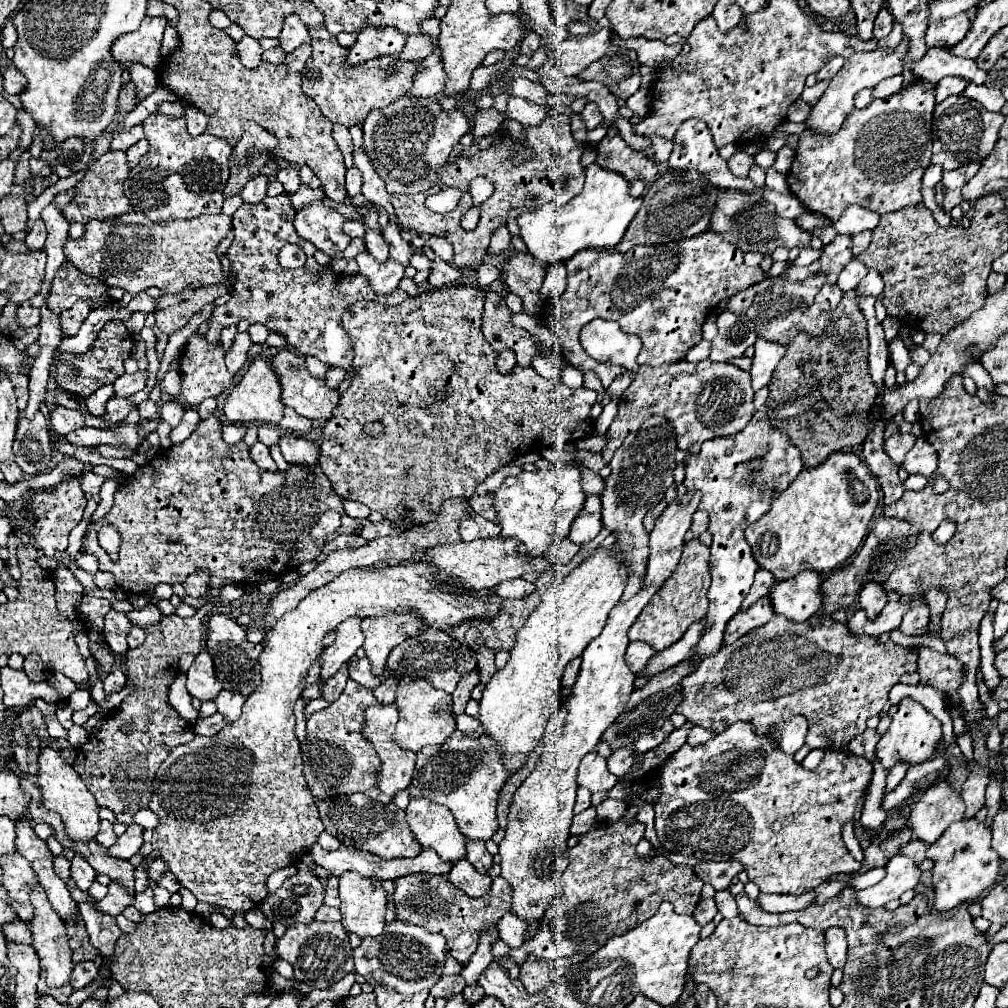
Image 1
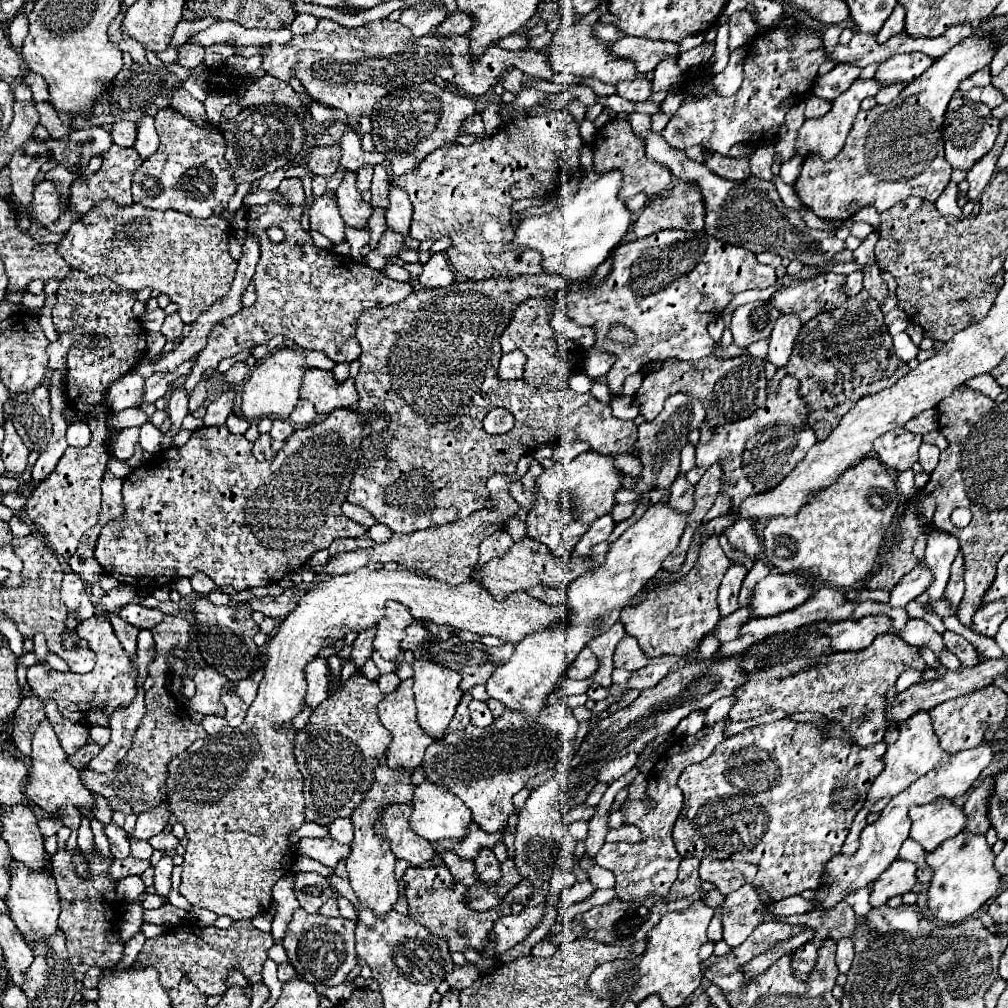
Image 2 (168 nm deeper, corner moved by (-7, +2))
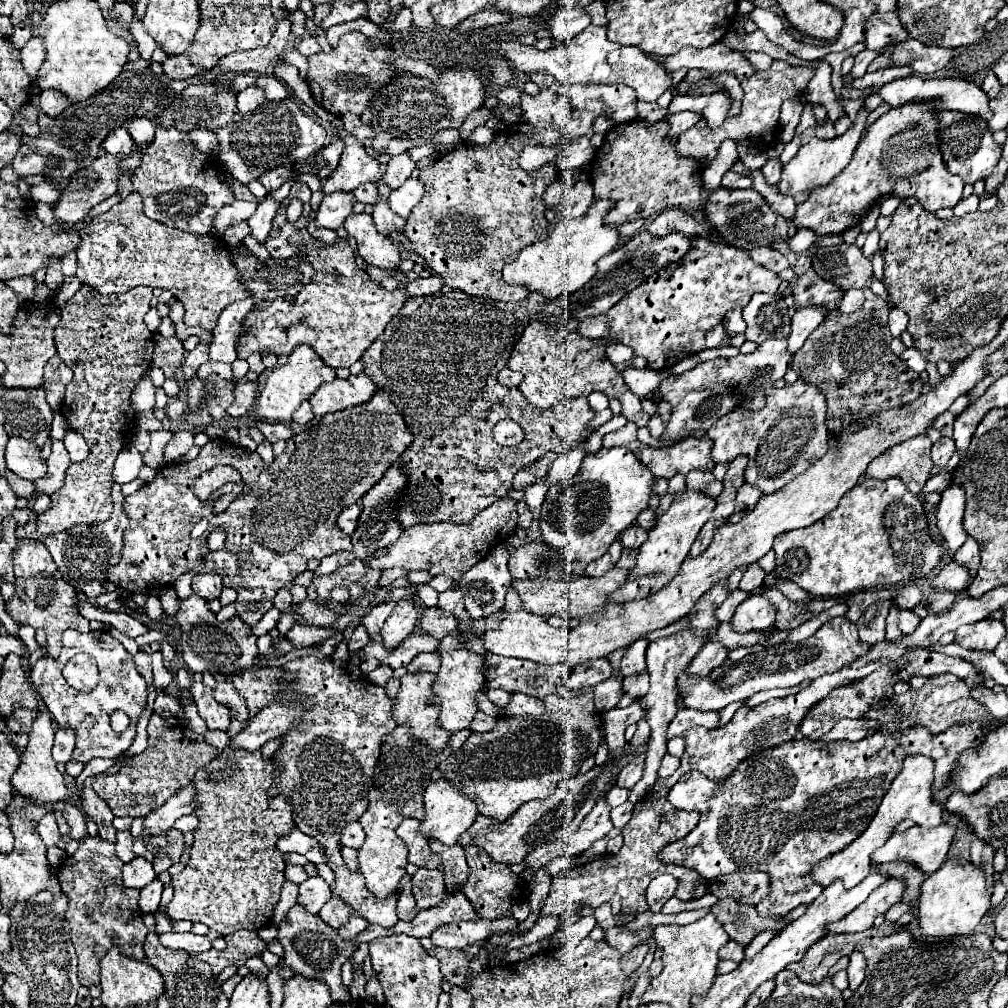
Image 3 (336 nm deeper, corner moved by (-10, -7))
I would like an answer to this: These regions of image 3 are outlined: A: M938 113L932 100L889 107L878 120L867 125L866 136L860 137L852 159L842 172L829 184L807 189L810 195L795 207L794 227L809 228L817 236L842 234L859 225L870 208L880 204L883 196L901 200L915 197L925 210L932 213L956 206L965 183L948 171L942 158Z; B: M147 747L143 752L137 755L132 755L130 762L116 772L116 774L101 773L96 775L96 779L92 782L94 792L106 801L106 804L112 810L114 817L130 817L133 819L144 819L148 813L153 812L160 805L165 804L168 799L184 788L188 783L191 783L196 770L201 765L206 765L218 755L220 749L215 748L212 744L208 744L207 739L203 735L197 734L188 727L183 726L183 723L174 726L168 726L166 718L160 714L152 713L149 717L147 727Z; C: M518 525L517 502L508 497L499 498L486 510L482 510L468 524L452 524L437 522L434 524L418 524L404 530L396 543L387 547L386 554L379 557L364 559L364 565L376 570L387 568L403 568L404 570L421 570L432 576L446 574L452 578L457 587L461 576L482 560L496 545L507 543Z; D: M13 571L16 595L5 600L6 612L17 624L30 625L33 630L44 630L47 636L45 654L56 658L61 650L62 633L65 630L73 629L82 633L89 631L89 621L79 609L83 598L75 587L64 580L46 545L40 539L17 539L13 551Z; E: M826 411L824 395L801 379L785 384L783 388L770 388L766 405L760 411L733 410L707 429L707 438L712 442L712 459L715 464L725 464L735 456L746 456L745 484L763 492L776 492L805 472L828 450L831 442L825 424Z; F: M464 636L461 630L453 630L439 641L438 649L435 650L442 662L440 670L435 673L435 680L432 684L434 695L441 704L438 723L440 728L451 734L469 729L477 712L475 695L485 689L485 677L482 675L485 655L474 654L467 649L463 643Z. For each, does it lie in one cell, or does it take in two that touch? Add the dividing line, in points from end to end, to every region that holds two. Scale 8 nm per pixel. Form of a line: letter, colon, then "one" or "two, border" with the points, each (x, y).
A: one
B: one
C: one
D: one
E: one
F: one

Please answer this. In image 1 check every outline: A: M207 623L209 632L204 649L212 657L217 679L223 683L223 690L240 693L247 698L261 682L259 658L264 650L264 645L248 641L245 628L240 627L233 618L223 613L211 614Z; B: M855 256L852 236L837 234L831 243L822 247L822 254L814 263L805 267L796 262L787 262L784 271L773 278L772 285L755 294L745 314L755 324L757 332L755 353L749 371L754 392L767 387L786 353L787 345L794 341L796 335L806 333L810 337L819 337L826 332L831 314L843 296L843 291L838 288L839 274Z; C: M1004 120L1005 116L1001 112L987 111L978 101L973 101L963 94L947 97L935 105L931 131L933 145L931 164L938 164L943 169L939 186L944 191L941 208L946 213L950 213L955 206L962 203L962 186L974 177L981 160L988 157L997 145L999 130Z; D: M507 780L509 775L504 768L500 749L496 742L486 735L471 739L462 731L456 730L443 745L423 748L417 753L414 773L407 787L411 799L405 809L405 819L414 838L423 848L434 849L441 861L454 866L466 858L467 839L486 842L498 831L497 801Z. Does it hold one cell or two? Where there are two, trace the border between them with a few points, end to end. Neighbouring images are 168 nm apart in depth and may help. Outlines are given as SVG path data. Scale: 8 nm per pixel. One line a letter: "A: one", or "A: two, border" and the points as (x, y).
A: one
B: two, border (757, 338), (764, 337), (786, 346)
C: two, border (981, 159), (976, 157), (960, 167), (943, 170)
D: two, border (411, 798), (422, 796), (427, 800), (443, 805), (455, 820), (457, 828), (467, 838)

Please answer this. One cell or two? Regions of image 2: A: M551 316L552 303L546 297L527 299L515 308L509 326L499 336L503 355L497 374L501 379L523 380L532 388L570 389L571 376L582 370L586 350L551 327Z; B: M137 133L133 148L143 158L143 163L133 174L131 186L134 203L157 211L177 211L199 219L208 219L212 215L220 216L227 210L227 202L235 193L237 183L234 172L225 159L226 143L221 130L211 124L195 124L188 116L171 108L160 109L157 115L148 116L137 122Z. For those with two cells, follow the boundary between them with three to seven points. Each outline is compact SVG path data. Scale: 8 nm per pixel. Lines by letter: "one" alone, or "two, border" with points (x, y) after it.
A: two, border (503, 354), (517, 349), (525, 356), (522, 379)
B: two, border (154, 116), (153, 125), (158, 137), (158, 146), (154, 152), (143, 160)

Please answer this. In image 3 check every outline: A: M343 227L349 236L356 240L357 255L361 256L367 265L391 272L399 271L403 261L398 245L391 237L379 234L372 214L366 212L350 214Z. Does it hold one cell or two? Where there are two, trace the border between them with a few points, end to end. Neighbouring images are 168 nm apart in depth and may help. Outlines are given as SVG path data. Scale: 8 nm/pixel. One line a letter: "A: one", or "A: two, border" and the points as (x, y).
A: one

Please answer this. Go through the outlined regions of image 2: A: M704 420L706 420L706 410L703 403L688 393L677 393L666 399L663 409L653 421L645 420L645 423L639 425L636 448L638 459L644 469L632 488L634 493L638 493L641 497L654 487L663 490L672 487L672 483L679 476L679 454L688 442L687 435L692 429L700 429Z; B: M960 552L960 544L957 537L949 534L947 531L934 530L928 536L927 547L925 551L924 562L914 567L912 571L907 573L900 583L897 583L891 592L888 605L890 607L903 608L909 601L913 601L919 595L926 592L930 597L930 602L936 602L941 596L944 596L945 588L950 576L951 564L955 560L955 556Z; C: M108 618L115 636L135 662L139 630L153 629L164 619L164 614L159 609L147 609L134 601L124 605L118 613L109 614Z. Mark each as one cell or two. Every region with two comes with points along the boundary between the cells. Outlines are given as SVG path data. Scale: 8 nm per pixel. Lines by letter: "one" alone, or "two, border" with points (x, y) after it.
A: one
B: two, border (922, 563), (929, 568), (933, 577), (926, 591)
C: two, border (118, 613), (126, 622), (140, 629)

